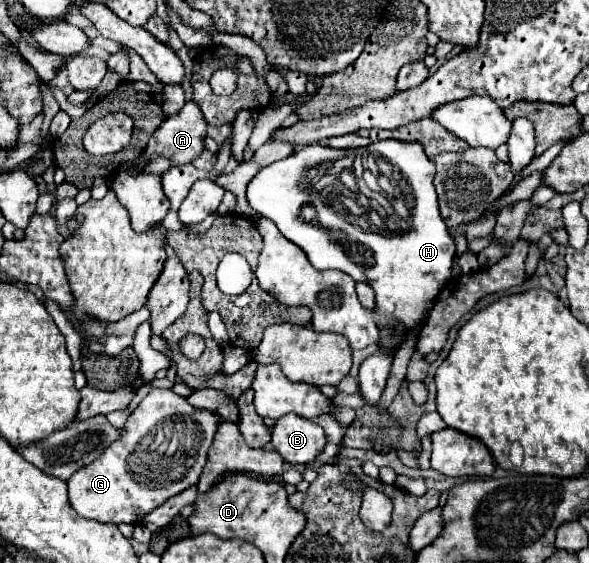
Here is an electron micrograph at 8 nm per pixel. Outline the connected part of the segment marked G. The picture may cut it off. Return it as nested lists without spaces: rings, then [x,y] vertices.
[[[149,390],[149,394],[141,400],[137,410],[127,418],[123,432],[115,444],[109,444],[99,460],[87,464],[77,470],[69,480],[69,504],[73,510],[85,518],[109,524],[141,524],[143,518],[165,504],[169,498],[179,492],[195,486],[199,482],[199,474],[207,462],[207,452],[211,440],[215,438],[215,428],[219,426],[219,416],[211,410],[191,406],[183,396],[171,390]]]

